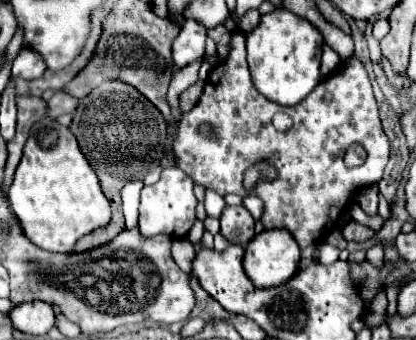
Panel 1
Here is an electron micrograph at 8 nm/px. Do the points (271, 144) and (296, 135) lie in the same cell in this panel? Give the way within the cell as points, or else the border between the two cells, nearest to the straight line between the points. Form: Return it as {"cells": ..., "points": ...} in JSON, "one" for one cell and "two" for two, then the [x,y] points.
{"cells":"one","points":[[285,145]]}

